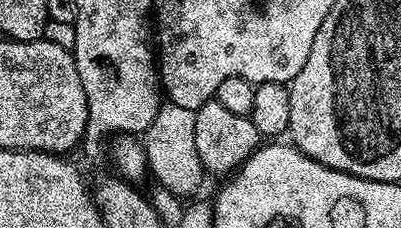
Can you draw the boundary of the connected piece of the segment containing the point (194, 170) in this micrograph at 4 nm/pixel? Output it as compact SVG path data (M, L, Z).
M172 103L161 105L158 116L151 122L151 126L144 133L145 150L149 171L153 179L158 179L157 183L169 190L180 198L187 198L192 195L202 184L203 178L206 178L206 172L200 163L197 148L194 139L194 120L196 119L195 111L180 108Z

